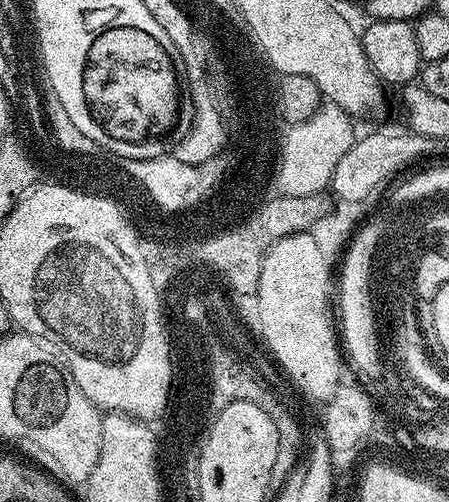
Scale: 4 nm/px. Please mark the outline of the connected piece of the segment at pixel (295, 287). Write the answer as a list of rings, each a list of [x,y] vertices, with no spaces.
[[[309,231],[289,234],[274,242],[261,258],[261,274],[255,294],[257,317],[261,320],[261,337],[270,355],[285,368],[286,375],[299,388],[305,389],[310,385],[321,403],[328,402],[337,393],[341,385],[341,357],[343,361],[335,313],[329,310],[329,267],[331,261],[319,251]]]

